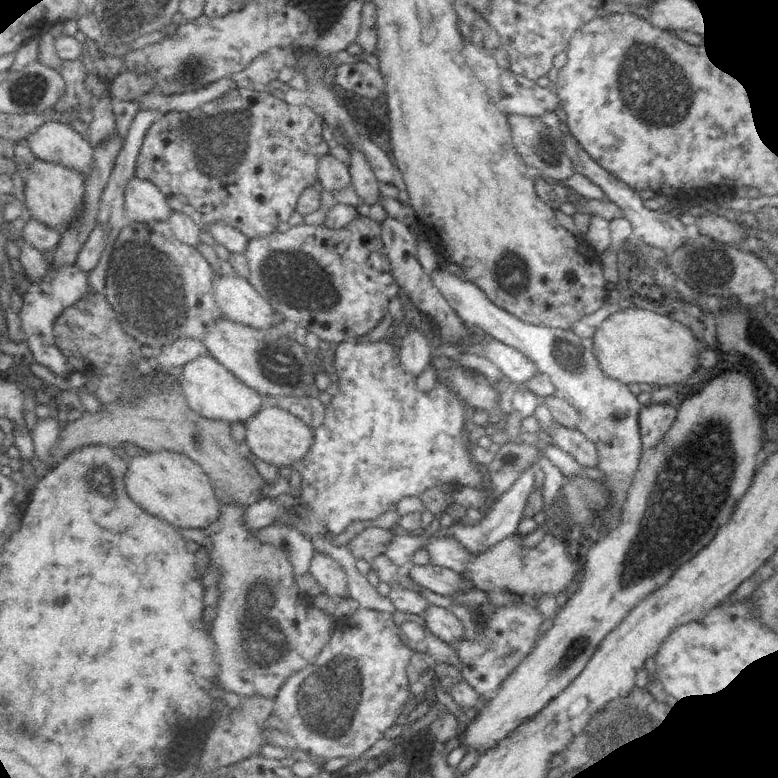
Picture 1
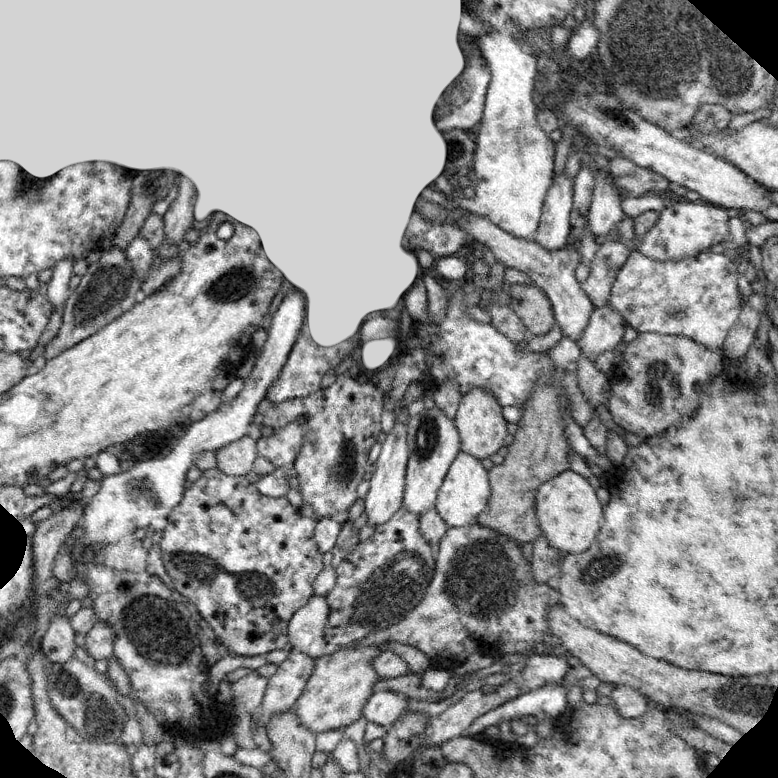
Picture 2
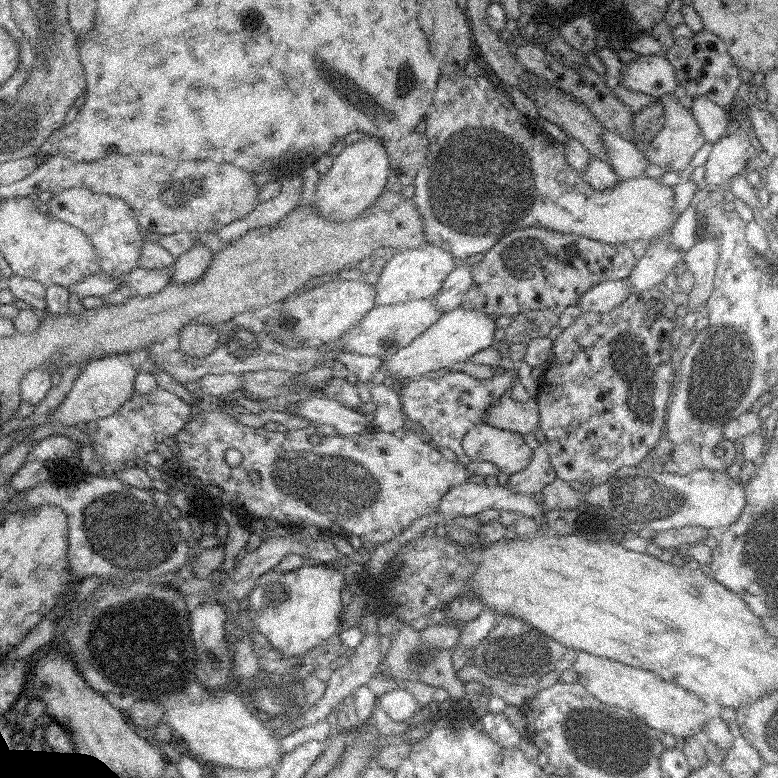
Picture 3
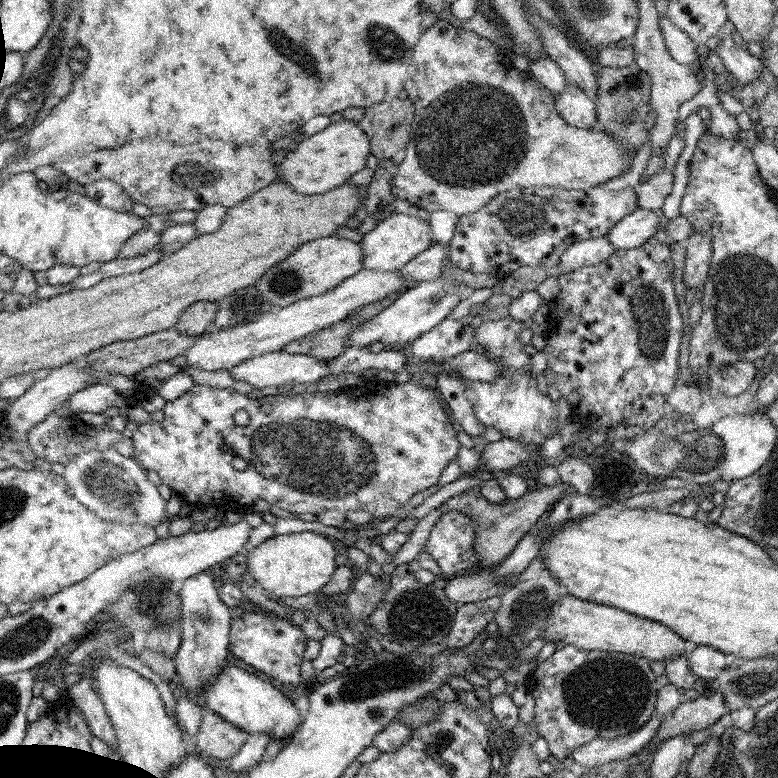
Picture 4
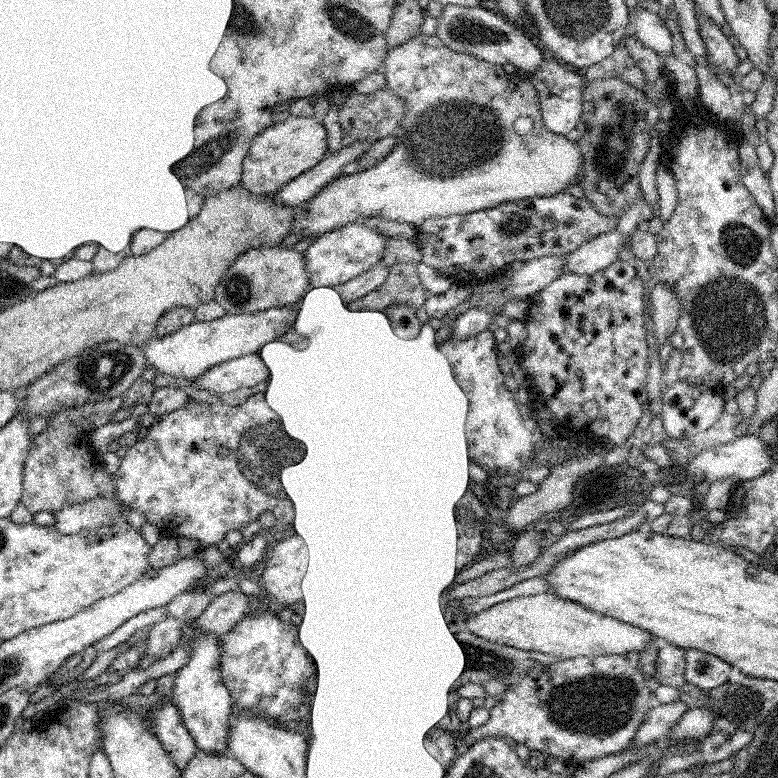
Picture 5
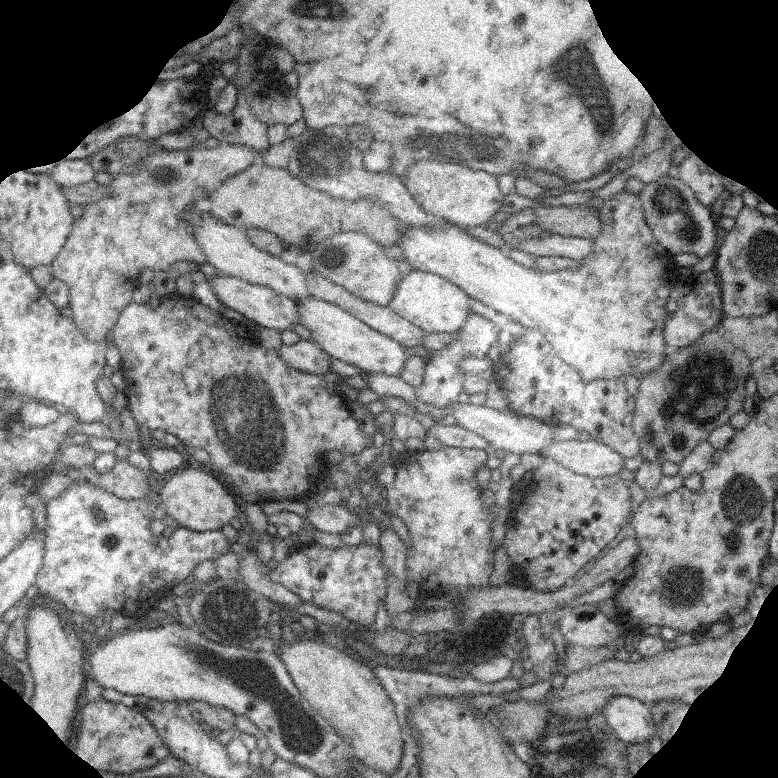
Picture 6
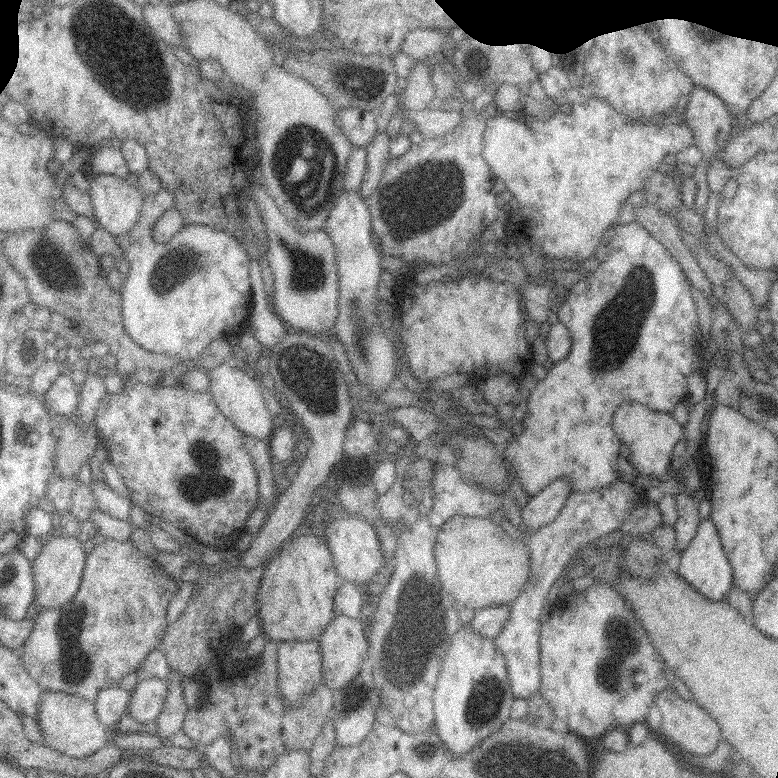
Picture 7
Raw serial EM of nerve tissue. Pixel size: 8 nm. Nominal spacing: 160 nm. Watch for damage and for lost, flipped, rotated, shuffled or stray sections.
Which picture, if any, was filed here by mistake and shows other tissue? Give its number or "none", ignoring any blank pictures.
7

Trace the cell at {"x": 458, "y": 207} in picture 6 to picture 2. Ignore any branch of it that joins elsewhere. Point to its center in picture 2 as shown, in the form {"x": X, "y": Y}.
{"x": 568, "y": 508}

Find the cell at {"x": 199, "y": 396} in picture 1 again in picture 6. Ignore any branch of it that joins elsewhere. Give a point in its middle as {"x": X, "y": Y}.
{"x": 434, "y": 305}

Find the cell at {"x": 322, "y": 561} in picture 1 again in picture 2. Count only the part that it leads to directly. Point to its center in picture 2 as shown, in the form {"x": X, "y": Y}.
{"x": 604, "y": 330}

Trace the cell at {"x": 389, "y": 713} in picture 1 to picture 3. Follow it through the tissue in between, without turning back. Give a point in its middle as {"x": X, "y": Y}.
{"x": 108, "y": 220}

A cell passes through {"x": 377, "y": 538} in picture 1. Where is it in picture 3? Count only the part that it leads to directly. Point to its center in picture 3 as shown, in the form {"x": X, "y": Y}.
{"x": 197, "y": 341}

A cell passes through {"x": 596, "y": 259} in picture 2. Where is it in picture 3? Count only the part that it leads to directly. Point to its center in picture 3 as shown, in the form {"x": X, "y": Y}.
{"x": 144, "y": 282}

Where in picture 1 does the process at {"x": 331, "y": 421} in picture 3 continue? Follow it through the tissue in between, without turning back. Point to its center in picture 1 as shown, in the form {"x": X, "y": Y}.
{"x": 415, "y": 354}

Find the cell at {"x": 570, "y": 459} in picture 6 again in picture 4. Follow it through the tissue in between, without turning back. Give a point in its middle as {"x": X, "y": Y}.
{"x": 633, "y": 231}

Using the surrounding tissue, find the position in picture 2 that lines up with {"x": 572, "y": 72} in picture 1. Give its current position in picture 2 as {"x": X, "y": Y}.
{"x": 28, "y": 281}

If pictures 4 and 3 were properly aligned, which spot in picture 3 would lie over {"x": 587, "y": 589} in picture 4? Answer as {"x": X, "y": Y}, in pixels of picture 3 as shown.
{"x": 581, "y": 632}

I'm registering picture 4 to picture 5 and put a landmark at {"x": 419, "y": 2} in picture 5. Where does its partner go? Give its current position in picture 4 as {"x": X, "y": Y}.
{"x": 432, "y": 2}

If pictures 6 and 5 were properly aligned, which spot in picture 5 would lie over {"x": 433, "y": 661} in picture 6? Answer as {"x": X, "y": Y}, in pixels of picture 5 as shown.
{"x": 580, "y": 542}

